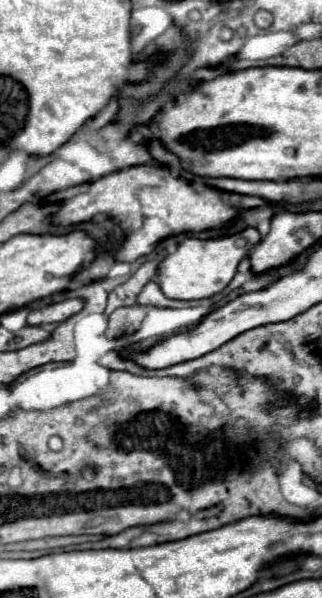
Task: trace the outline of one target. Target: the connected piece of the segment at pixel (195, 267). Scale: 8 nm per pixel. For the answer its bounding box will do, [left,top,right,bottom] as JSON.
[155,228,261,300]

